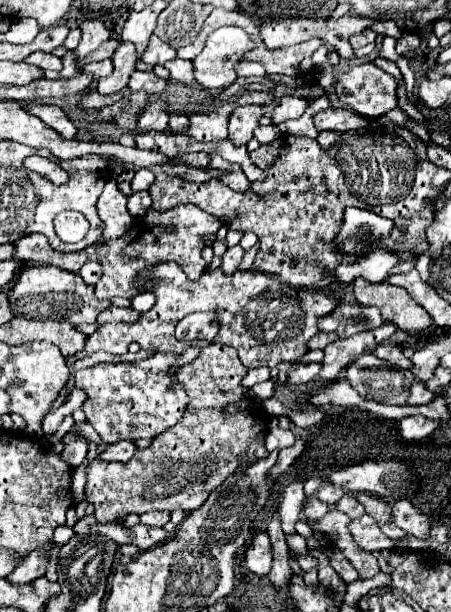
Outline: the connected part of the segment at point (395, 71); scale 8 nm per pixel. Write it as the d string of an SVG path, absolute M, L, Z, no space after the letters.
M377 57L374 60L374 64L382 68L387 73L390 73L396 79L397 85L400 85L400 83L403 82L403 77L401 75L401 72L396 63L394 63L393 61Z

